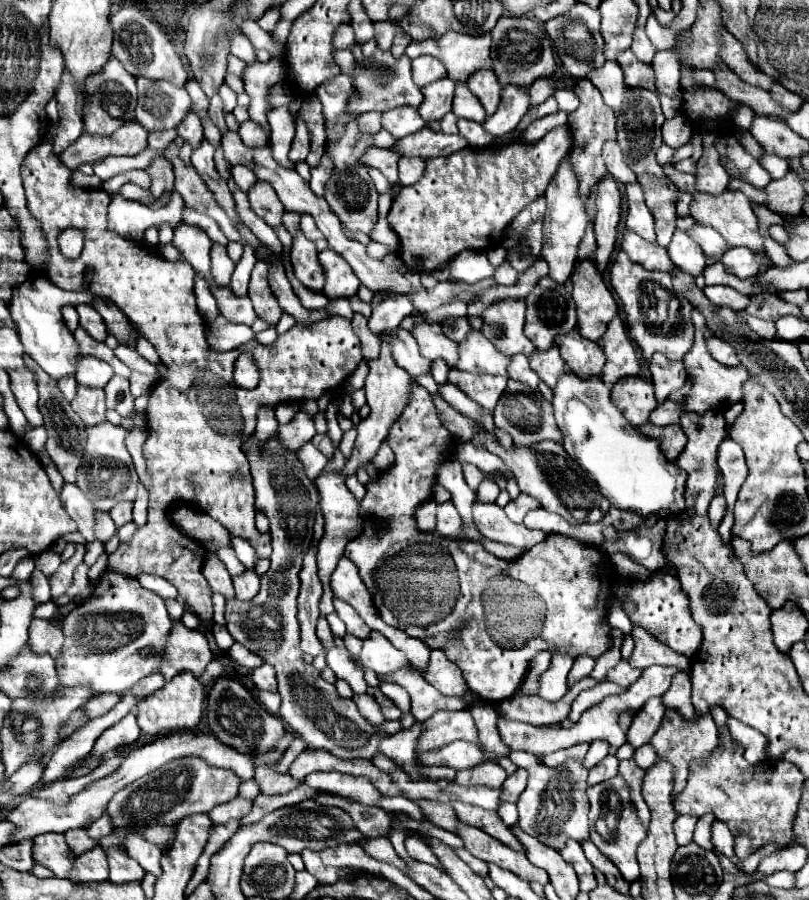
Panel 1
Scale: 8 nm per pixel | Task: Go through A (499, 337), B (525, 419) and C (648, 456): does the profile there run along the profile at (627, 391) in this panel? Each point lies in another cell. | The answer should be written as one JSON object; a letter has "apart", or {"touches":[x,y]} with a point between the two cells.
{"A":"apart","B":"apart","C":{"touches":[620,410]}}

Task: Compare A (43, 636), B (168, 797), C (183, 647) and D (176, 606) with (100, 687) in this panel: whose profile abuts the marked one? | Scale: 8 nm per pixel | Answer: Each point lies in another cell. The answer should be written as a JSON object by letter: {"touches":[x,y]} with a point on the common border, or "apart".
{"A":{"touches":[64,639]},"B":"apart","C":{"touches":[164,645]},"D":{"touches":[167,610]}}

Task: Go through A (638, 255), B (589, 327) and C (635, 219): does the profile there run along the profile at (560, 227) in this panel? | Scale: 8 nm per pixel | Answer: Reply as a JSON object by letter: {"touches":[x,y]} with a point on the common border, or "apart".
{"A":"apart","B":{"touches":[572,271]},"C":"apart"}

